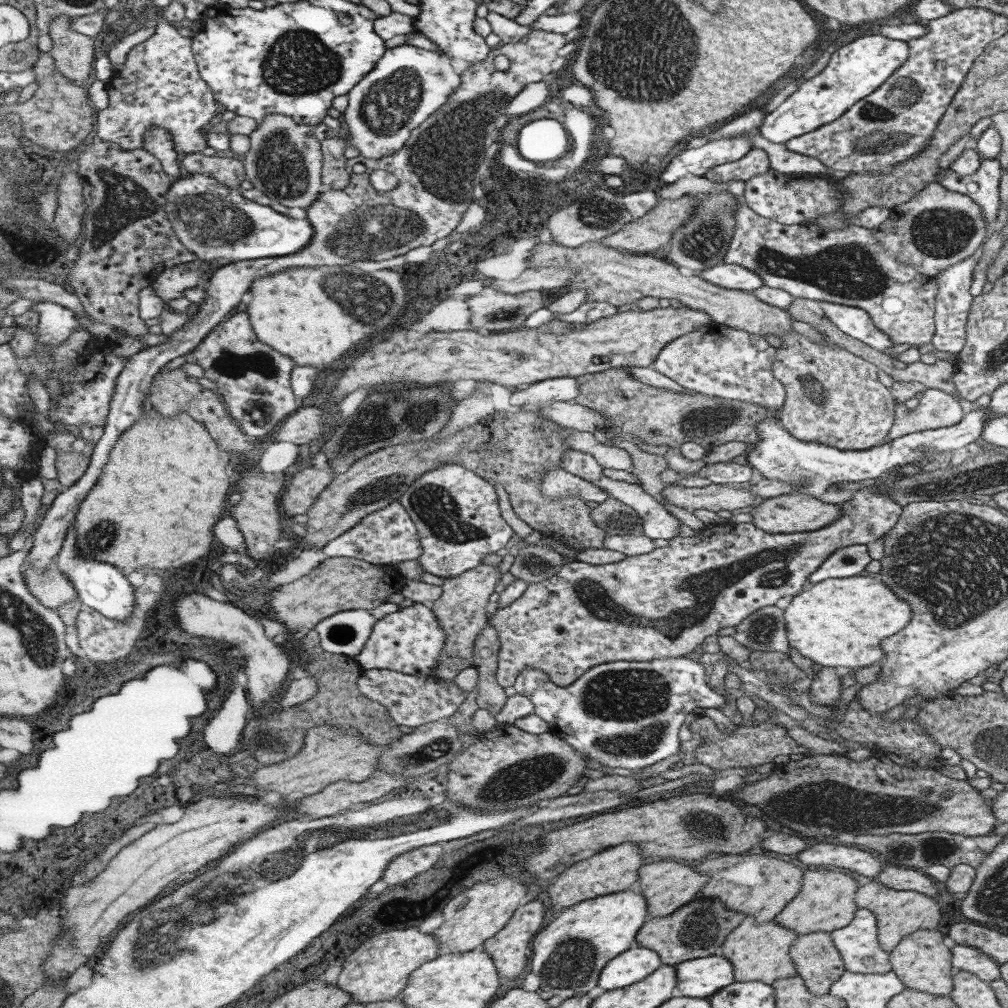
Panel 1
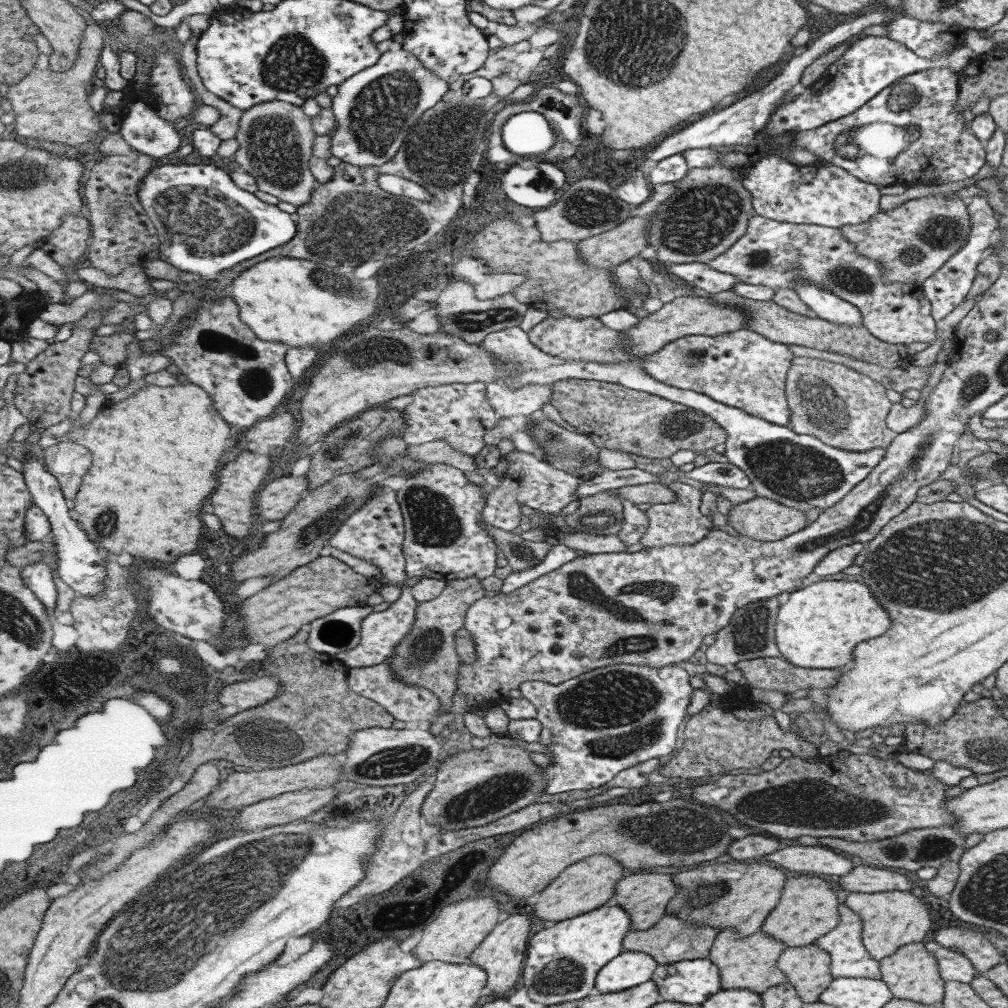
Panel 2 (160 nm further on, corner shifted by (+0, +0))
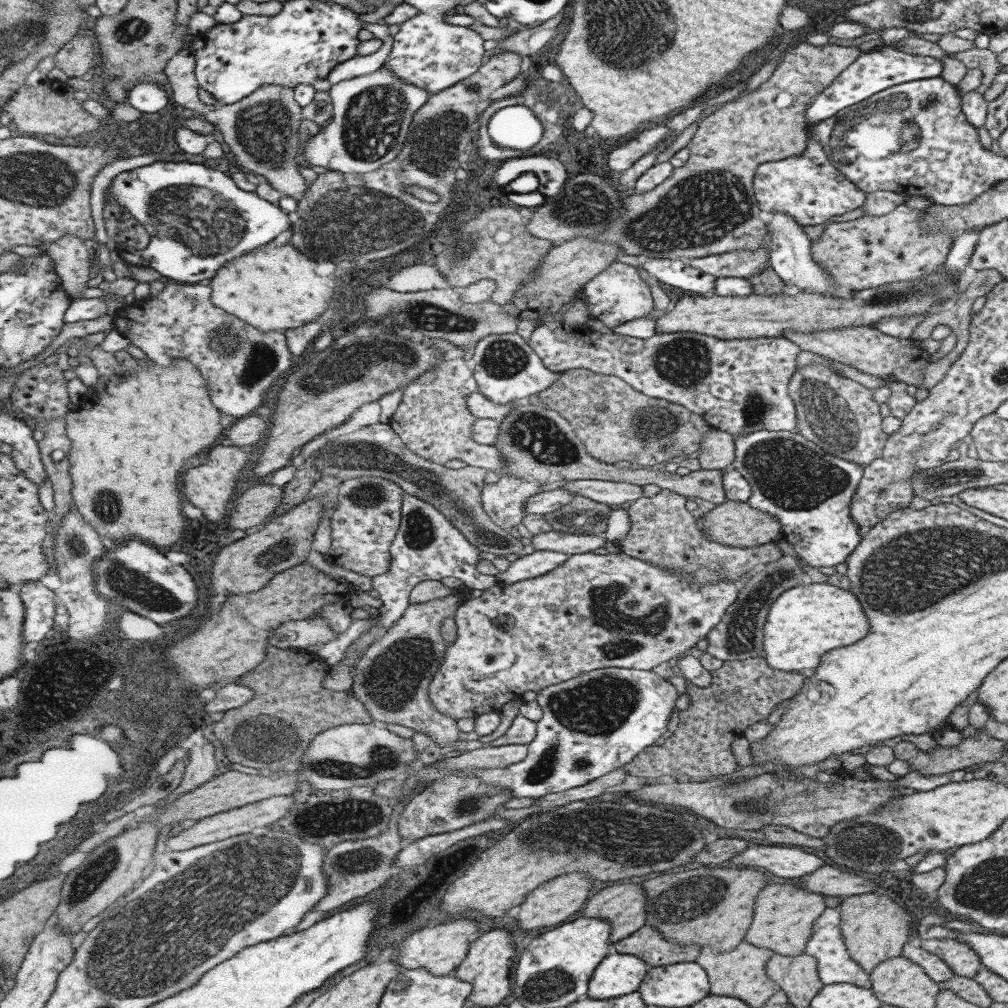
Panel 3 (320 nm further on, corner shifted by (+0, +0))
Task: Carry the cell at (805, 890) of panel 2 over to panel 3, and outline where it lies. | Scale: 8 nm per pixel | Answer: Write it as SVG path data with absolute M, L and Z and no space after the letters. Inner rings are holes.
M791 882L765 884L754 898L751 922L743 941L767 948L781 956L799 955L807 942L814 920L827 908L827 904L829 900L825 896Z

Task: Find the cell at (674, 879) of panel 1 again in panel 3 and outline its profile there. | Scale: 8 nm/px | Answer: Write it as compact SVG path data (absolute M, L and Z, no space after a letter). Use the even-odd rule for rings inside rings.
M630 882L604 887L593 895L580 916L603 918L610 922L611 944L630 937L646 924L648 896L644 886Z

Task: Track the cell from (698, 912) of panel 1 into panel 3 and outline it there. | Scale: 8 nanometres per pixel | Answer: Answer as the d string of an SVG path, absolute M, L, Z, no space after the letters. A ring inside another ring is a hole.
M645 924L630 937L614 943L613 950L621 954L638 955L652 967L657 967L694 961L700 947L695 944L669 942L655 927Z

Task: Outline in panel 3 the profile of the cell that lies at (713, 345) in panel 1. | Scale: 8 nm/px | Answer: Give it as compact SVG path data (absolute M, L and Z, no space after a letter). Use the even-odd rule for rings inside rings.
M564 321L546 322L541 326L537 326L532 332L529 341L533 350L542 358L547 368L553 372L563 372L573 369L588 368L593 372L598 372L606 375L615 375L625 382L633 386L635 390L657 399L663 399L667 402L673 402L681 408L693 411L695 414L702 417L710 423L713 429L717 429L733 436L743 436L751 434L756 430L771 430L780 432L795 432L796 430L796 410L792 404L791 397L787 392L787 384L790 376L795 371L795 359L800 348L785 337L759 337L759 338L733 338L733 339L714 339L712 336L697 334L692 332L672 332L672 333L655 333L651 338L635 338L625 337L621 335L601 335L601 333L588 329L586 326L576 326L566 324Z

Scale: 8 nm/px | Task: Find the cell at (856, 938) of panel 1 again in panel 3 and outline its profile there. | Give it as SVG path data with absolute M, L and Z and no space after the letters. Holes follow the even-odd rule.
M827 904L827 908L814 920L810 935L802 950L803 954L809 954L816 960L818 979L821 984L835 984L839 982L849 982L855 986L869 987L869 974L863 972L859 965L849 958L846 946L843 944L840 934L840 918L837 907Z

